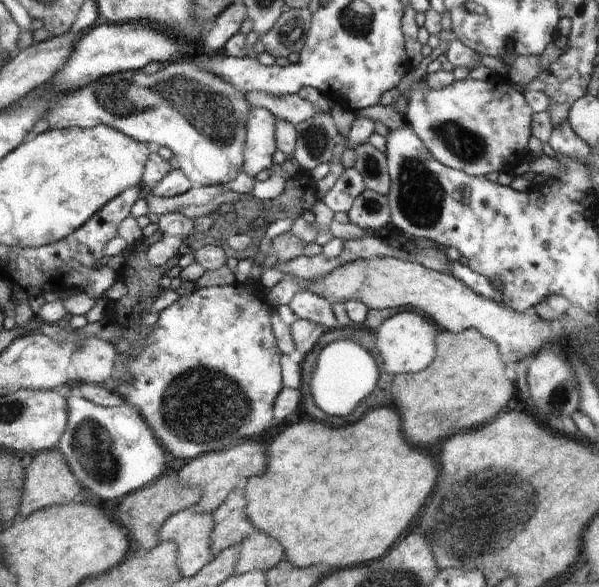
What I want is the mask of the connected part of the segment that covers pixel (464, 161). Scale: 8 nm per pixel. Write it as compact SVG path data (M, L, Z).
M493 75L486 80L467 77L443 87L430 89L426 81L417 81L408 91L405 112L407 123L440 163L471 176L485 176L517 166L528 154L533 110L503 77Z

